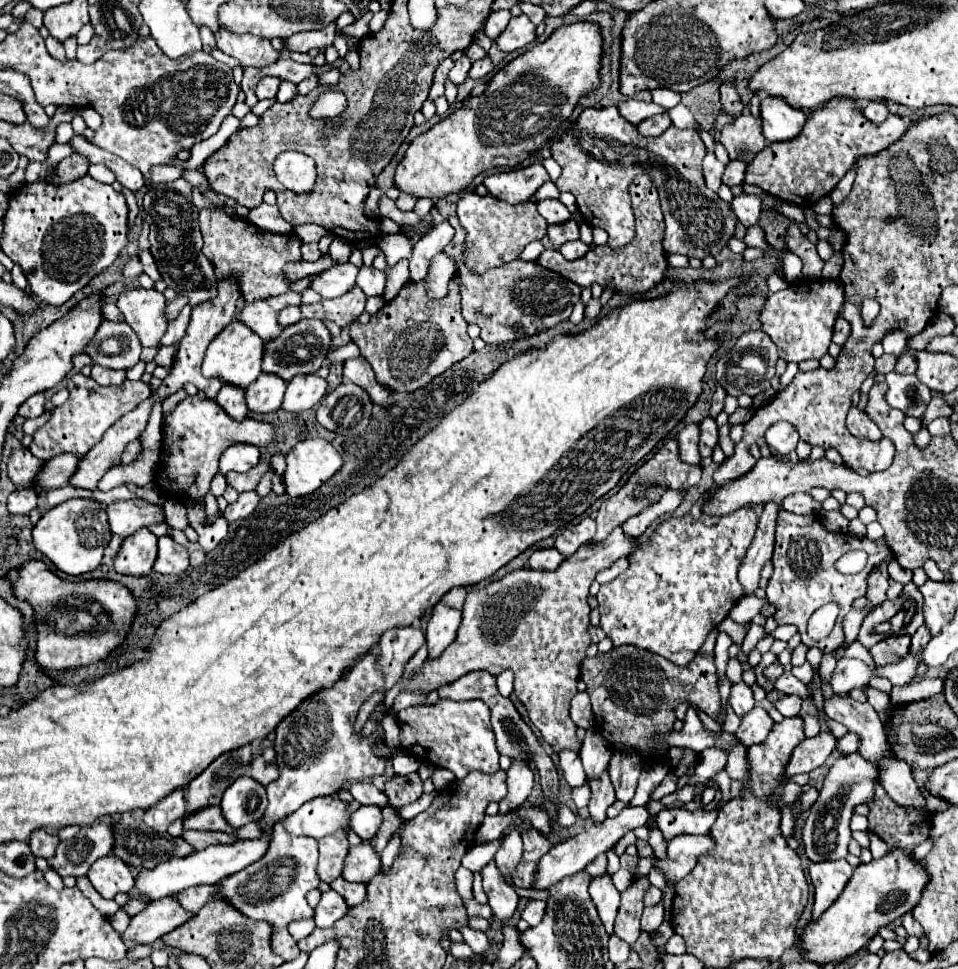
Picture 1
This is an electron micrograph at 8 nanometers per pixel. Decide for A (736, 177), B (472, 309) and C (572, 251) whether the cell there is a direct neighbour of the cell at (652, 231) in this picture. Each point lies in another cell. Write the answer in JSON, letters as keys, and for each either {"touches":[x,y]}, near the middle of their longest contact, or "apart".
{"A":"apart","B":{"touches":[559,274]},"C":{"touches":[573,259]}}

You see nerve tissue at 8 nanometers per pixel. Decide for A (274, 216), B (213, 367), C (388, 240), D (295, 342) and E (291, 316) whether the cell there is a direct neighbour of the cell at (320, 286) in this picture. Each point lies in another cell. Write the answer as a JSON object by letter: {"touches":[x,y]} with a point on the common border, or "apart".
{"A":"apart","B":"apart","C":"apart","D":"apart","E":"apart"}

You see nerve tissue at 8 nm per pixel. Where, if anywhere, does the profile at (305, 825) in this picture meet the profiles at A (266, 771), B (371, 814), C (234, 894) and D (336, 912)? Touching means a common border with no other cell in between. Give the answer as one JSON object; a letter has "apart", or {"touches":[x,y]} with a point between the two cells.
{"A":"apart","B":{"touches":[351,816]},"C":{"touches":[297,835]},"D":"apart"}

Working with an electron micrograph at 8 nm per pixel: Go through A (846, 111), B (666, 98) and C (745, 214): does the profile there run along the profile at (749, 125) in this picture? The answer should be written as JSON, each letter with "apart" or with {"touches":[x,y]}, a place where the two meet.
{"A":{"touches":[756,153]},"B":"apart","C":"apart"}

